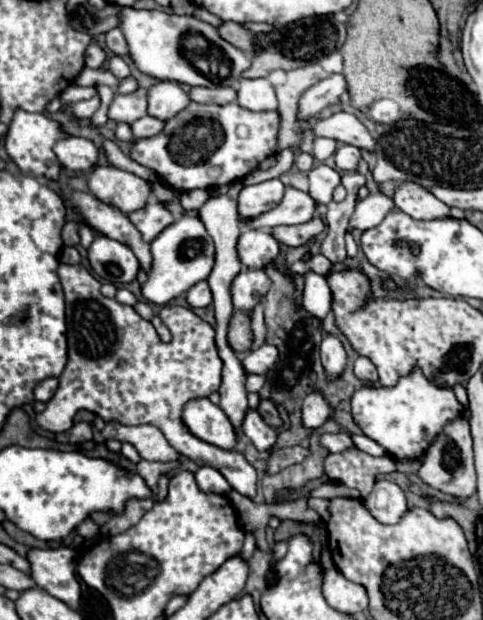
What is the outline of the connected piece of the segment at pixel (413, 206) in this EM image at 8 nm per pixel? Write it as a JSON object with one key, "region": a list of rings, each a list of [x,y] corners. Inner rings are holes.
{"region":[[[399,182],[395,188],[395,206],[415,220],[449,218],[449,206],[437,200],[427,188],[415,182]]]}

